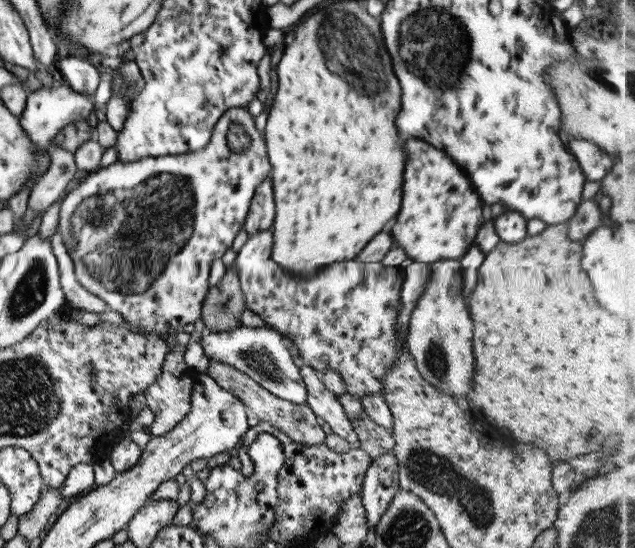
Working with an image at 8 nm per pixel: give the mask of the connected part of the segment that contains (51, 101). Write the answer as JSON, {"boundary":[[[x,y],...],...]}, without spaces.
{"boundary":[[[68,86],[56,89],[43,88],[27,94],[24,111],[17,120],[26,138],[30,138],[34,144],[34,148],[40,152],[47,152],[50,147],[50,138],[66,126],[66,123],[76,119],[87,119],[93,109],[93,104],[94,94],[86,96],[86,94],[74,93]]]}

